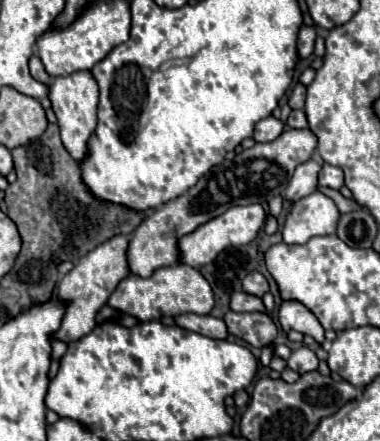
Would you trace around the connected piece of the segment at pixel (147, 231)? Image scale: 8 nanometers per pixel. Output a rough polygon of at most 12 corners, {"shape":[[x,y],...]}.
{"shape":[[289,128],[213,166],[127,246],[131,274],[175,266],[179,238],[229,206],[267,206],[317,138]]}

